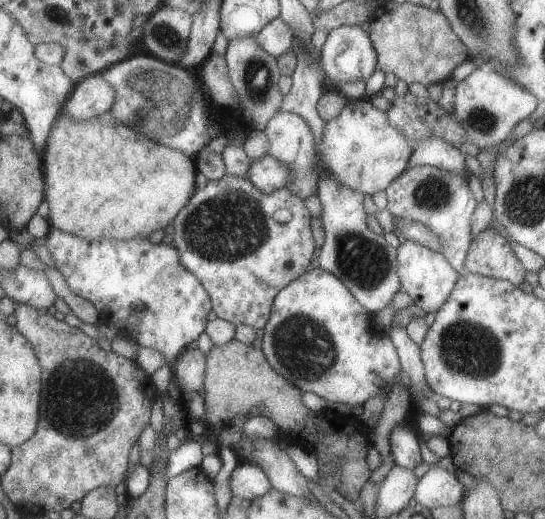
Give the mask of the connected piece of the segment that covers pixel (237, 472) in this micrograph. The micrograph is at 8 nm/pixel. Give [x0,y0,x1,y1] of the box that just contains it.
[228,460,272,501]

